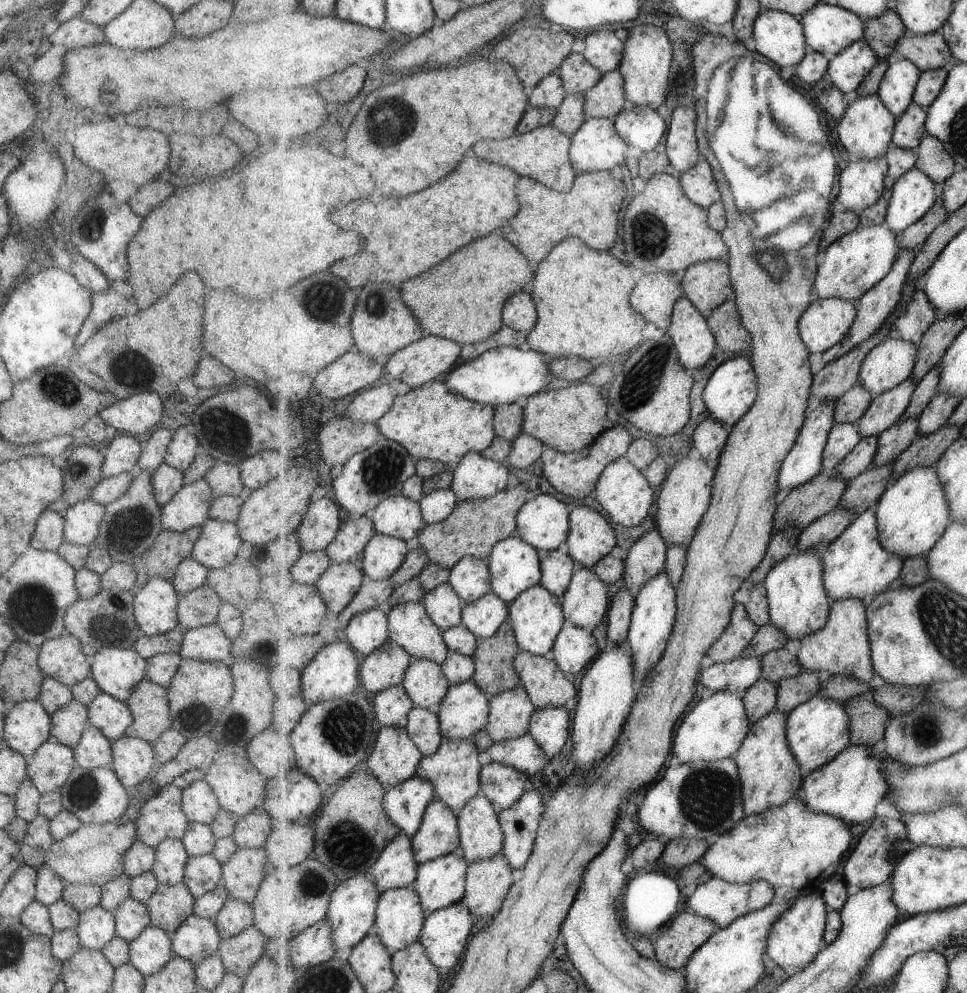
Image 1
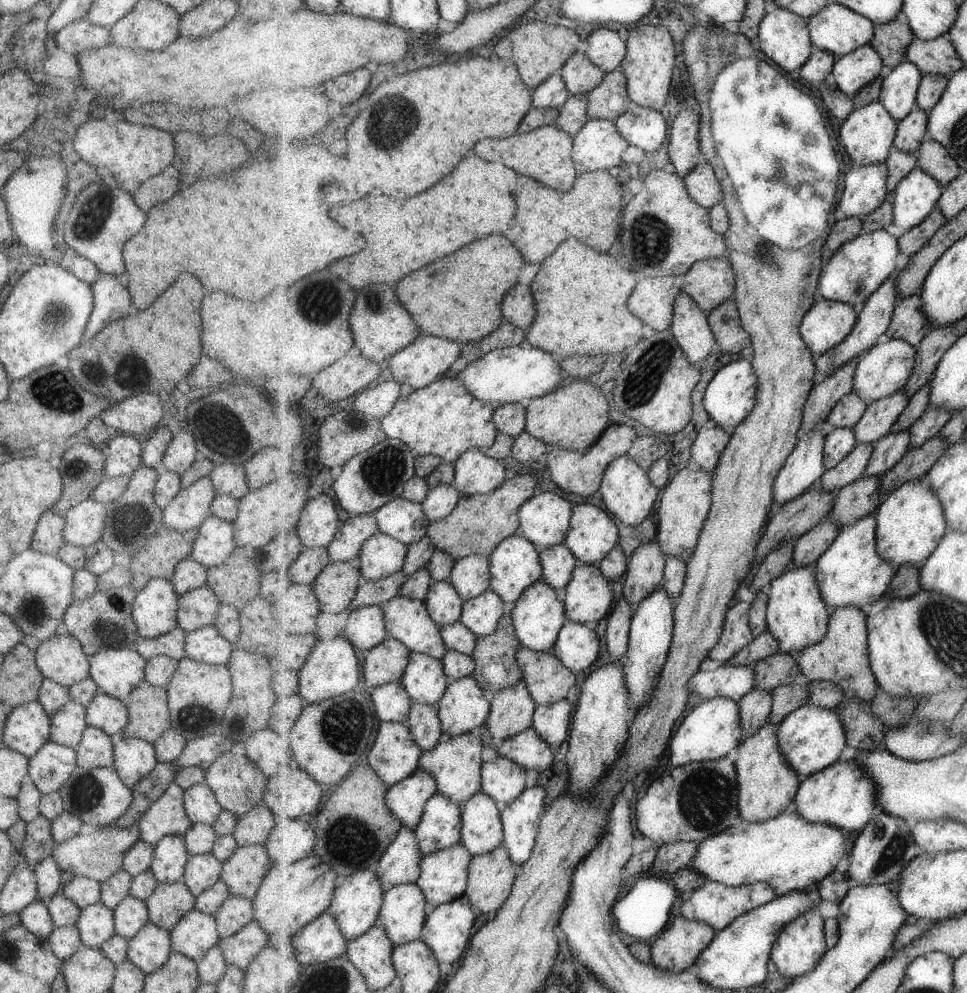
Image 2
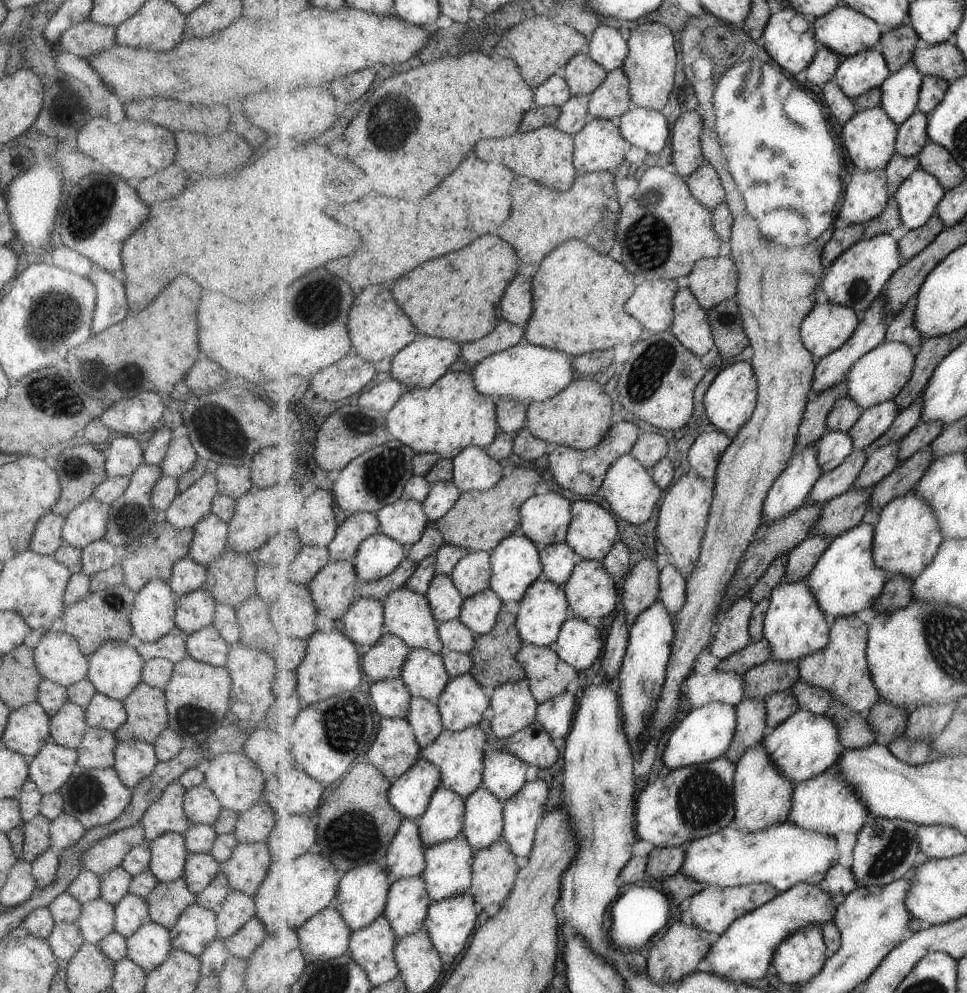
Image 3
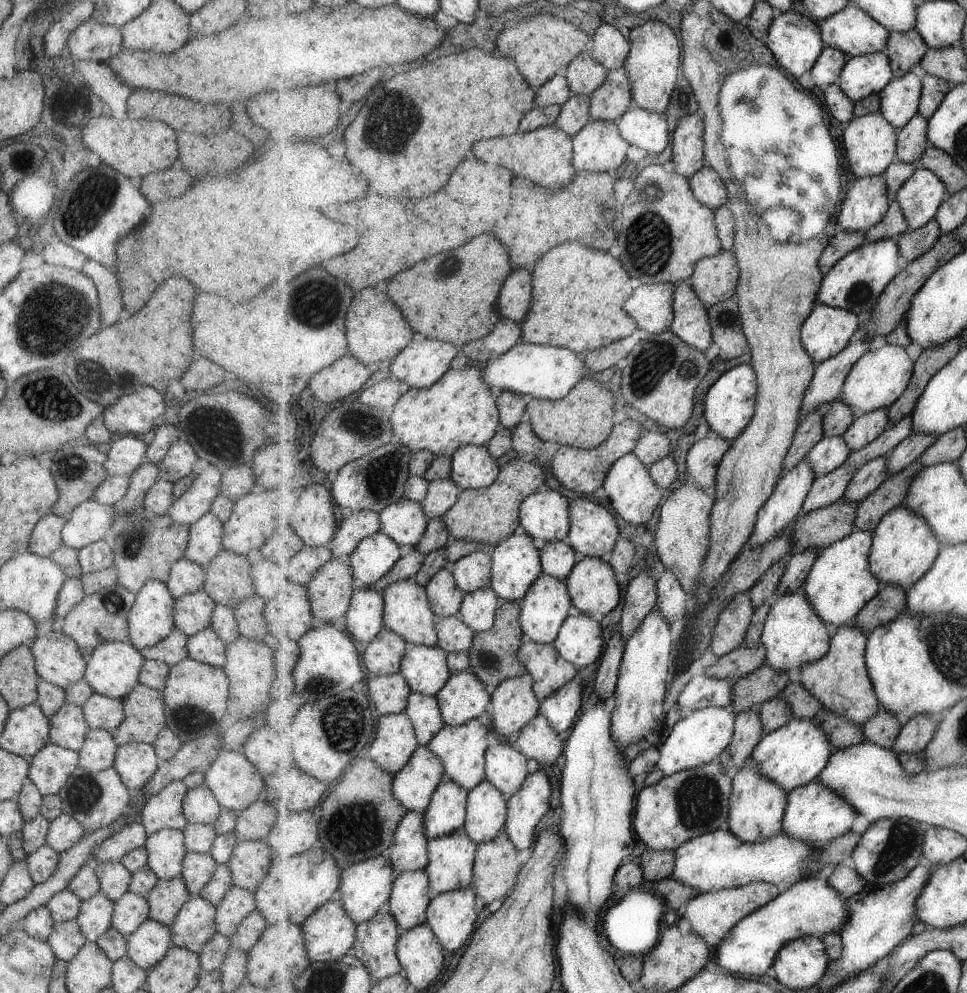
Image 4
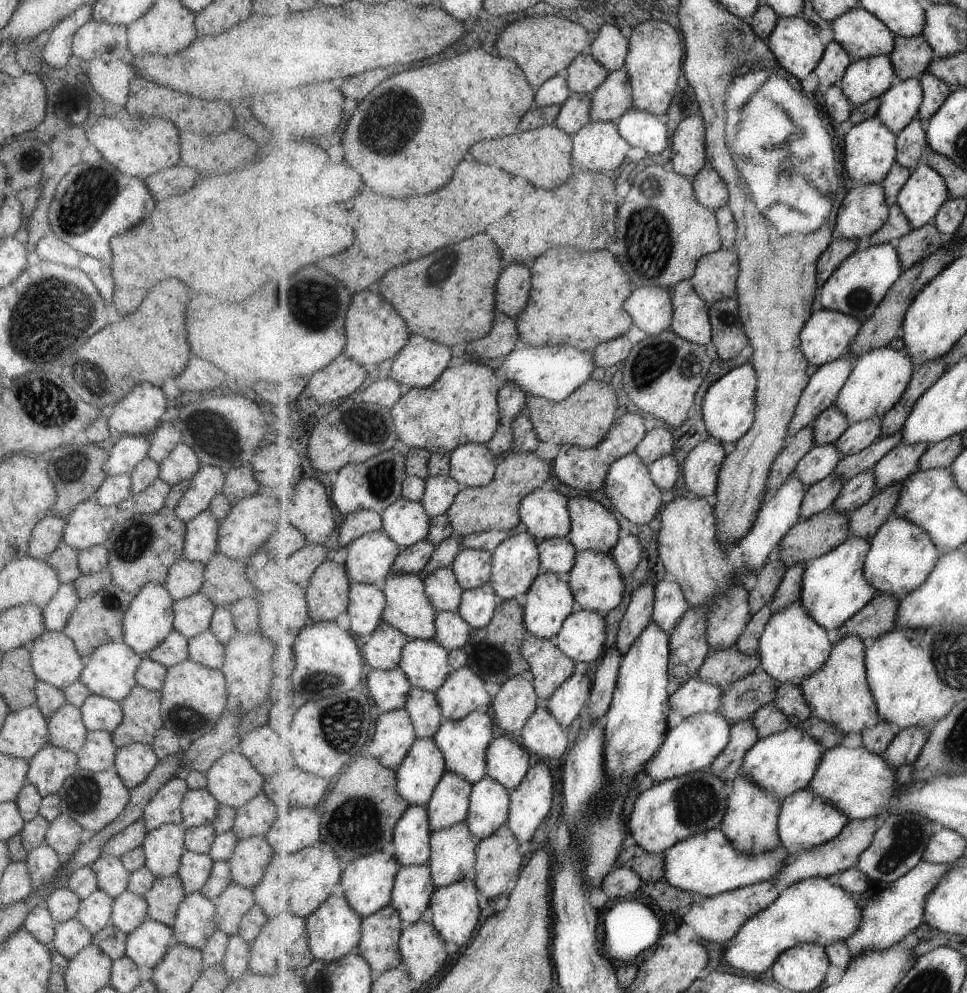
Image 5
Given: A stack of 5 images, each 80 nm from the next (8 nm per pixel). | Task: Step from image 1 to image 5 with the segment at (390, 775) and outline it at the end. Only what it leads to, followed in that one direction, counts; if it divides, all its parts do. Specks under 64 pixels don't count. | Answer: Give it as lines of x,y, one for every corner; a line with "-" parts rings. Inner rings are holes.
406,708
379,712
375,736
366,748
366,755
374,756
384,765
397,770
417,739
418,734

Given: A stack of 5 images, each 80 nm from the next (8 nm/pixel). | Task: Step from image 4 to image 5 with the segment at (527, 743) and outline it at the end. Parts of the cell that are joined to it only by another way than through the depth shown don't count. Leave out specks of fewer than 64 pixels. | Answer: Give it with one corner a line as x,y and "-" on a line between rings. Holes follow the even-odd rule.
545,702
534,712
527,724
519,732
521,745
539,758
561,758
570,750
567,727
545,707

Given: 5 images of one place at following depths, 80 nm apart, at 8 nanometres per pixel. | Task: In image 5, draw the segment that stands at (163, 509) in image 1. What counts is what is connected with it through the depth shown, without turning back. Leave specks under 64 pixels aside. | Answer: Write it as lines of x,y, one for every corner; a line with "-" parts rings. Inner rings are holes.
200,465
188,480
187,490
181,494
172,513
185,522
208,508
211,499
221,493
224,474
215,465

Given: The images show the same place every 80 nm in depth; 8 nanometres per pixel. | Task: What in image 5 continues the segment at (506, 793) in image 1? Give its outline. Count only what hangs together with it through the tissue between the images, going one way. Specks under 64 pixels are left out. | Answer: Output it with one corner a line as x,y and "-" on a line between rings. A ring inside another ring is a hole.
514,736
493,739
486,750
488,776
504,784
509,791
517,788
530,771
531,753

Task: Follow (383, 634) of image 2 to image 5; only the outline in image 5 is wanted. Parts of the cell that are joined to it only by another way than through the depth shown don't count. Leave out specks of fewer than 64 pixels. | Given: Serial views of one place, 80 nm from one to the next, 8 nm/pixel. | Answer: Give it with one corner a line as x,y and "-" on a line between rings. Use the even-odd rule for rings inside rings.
351,581
350,606
347,610
350,631
359,636
371,635
384,622
386,594
372,583

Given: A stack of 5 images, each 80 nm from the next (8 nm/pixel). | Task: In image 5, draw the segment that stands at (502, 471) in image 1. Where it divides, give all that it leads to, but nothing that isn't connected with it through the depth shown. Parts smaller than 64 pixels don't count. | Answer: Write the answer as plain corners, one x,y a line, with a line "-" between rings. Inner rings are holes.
469,441
451,453
450,475
463,487
487,486
497,470
497,458
487,443

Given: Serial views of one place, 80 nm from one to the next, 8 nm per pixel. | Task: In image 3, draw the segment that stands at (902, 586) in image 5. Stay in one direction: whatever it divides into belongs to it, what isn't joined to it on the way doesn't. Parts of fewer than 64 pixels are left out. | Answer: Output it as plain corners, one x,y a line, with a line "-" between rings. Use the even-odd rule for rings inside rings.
917,492
899,496
881,509
875,520
874,560
875,566
883,568
889,575
901,574
915,581
921,572
933,562
943,545
945,536
931,504

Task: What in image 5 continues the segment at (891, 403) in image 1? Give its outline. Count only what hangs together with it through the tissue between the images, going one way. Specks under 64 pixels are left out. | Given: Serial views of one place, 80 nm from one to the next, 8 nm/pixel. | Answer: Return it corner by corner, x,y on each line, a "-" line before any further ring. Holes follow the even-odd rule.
880,417
859,421
836,440
836,447
842,452
843,457
857,454
880,438
881,425

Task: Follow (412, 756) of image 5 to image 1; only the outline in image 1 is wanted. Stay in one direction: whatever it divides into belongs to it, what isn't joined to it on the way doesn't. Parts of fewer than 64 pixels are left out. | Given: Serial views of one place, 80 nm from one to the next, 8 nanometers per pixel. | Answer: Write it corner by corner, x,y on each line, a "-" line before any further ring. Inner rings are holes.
417,774
388,789
384,799
384,808
391,820
409,836
422,826
425,811
437,800
432,780

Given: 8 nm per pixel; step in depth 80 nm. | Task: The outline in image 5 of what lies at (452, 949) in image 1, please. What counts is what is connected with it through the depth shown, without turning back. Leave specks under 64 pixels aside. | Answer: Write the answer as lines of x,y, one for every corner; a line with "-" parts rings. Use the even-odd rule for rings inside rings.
463,879
459,882
439,887
432,896
430,910
432,912
432,923
435,928
443,935
448,947
465,946
471,942
479,918
481,918
481,908
479,908
479,891
474,879

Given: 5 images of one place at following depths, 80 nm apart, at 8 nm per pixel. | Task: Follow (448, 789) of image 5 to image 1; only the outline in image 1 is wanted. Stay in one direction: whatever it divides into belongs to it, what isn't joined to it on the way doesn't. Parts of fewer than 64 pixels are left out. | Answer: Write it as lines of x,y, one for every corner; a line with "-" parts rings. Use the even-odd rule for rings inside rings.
441,799
433,801
413,836
418,864
455,853
461,848
458,815

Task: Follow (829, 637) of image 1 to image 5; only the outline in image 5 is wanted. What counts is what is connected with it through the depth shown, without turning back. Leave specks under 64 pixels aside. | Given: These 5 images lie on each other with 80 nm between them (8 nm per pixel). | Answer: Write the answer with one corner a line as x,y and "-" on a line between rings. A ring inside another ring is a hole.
851,635
834,645
827,664
809,679
801,682
804,695
813,715
846,734
862,734
880,723
877,703
868,683
866,671
866,647
862,638

